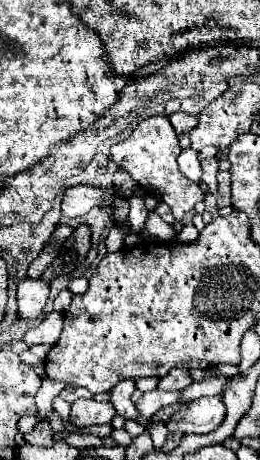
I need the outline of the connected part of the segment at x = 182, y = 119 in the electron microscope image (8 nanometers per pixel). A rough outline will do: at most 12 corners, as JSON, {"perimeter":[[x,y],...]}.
{"perimeter":[[186,112],[170,114],[180,146],[190,146],[188,132],[198,124]]}

